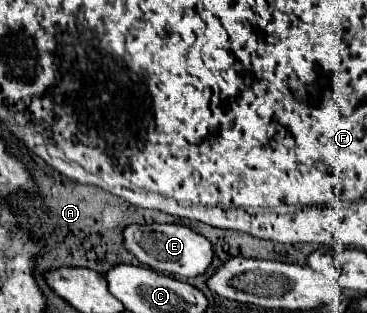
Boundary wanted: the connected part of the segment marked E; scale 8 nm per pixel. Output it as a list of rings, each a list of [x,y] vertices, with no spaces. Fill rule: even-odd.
[[[156,222],[154,224],[130,224],[124,230],[124,246],[142,264],[150,266],[156,272],[164,272],[176,278],[190,278],[190,276],[204,274],[214,258],[210,240],[182,224],[156,224]]]

